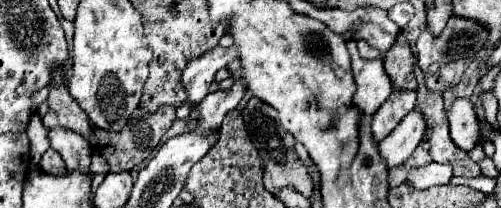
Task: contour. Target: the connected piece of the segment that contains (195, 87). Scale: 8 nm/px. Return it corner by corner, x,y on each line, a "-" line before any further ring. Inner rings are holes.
216,46
212,52
206,52
204,56
190,60
182,72
182,84
188,100
192,104
198,104
208,94
208,86
214,80
214,74
234,58
236,58
236,48

